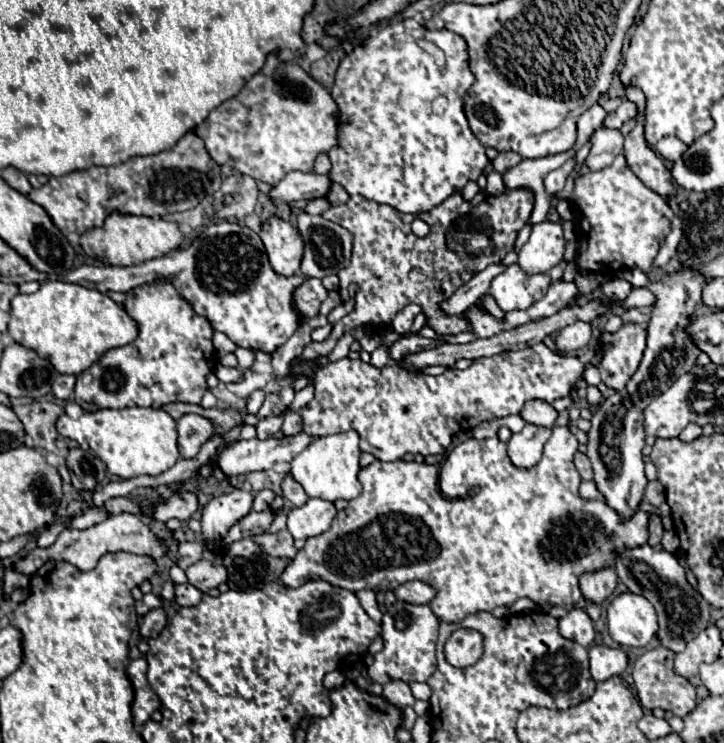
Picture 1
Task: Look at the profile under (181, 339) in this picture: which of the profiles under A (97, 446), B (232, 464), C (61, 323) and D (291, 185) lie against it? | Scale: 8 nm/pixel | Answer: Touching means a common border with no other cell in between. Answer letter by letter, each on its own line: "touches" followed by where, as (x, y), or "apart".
A: touches (104, 408)
B: apart
C: touches (117, 346)
D: apart

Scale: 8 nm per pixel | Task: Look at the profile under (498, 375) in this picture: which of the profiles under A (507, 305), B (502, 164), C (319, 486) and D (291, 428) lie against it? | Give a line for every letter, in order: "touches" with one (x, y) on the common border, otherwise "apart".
A: apart
B: apart
C: touches (342, 432)
D: touches (302, 421)

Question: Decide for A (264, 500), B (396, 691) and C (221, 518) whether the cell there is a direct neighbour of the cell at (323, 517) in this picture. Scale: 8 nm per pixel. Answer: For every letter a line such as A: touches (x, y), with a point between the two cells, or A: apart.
A: apart
B: apart
C: apart

